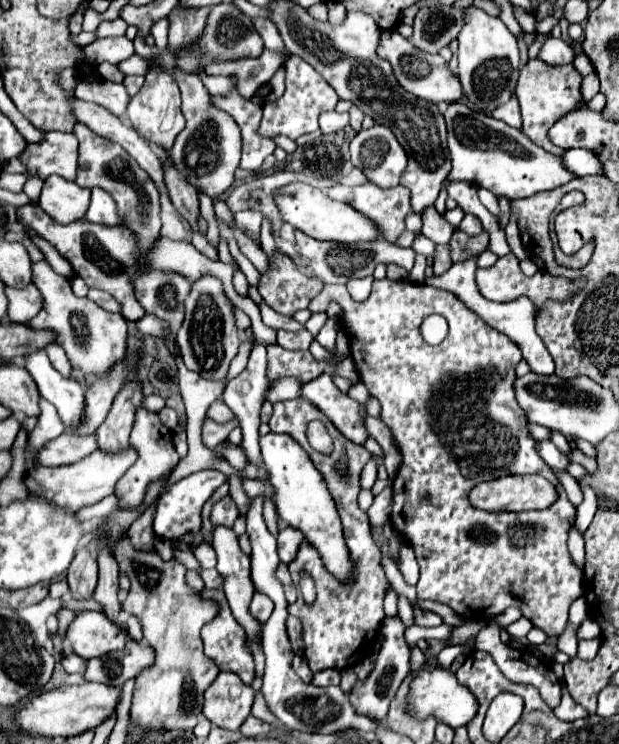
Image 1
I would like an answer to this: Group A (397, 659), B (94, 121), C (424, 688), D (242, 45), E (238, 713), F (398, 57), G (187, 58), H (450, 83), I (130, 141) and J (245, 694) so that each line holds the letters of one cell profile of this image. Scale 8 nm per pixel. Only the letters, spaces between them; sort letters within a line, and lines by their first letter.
A
B I
C
D G
E J
F H

